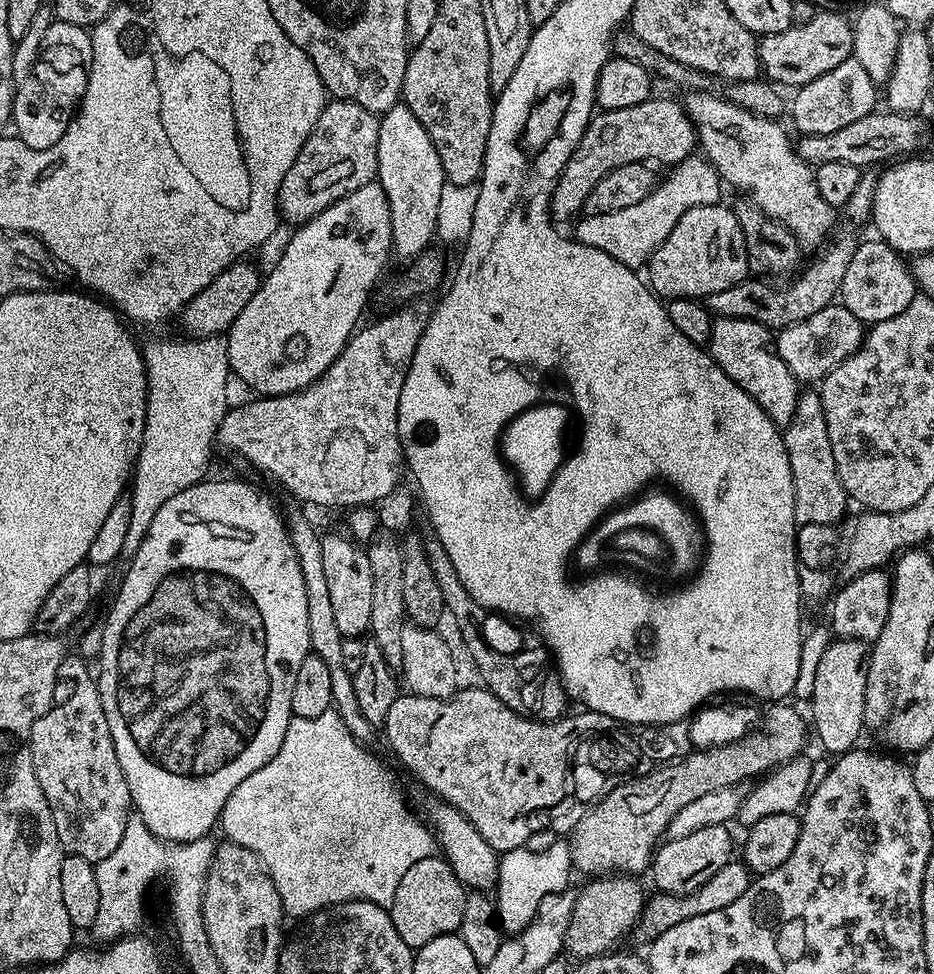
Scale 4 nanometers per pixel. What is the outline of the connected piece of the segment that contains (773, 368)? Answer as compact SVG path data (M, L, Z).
M717 315L712 321L712 329L706 351L712 362L718 365L750 398L762 406L762 410L778 426L787 426L794 412L798 395L798 381L776 352L774 336L757 320L747 320L742 316Z

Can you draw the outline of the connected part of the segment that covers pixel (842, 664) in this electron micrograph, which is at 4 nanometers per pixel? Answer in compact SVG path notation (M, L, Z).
M837 639L835 642L829 643L826 654L822 654L822 662L818 662L818 670L814 674L814 690L810 697L810 703L812 703L812 720L810 716L810 724L814 729L814 736L820 739L820 744L826 751L832 752L831 754L843 754L845 752L851 752L853 748L857 747L858 741L856 740L860 736L860 731L865 731L866 725L864 722L864 707L866 706L866 682L868 681L868 656L866 655L865 647L854 640L842 640Z

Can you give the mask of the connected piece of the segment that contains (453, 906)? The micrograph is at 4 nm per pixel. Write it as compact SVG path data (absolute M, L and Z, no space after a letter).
M433 854L414 862L414 866L406 870L402 882L398 882L398 890L394 890L390 915L398 938L415 950L439 936L459 933L465 899L466 889L447 860Z

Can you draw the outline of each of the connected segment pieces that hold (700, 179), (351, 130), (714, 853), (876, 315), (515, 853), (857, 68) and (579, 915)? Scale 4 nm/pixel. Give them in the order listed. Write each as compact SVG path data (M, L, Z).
M690 155L669 172L672 173L669 174L666 182L661 181L651 195L635 206L626 206L626 210L581 215L575 221L577 222L575 243L592 248L597 254L614 258L627 268L636 270L639 269L639 264L641 267L641 264L651 255L653 249L668 237L670 230L674 230L678 218L682 218L686 210L721 203L721 176L711 161L703 155Z
M329 99L280 187L280 215L299 226L374 180L380 121L353 100Z
M724 824L702 826L702 830L694 830L694 834L686 834L686 838L665 839L655 849L650 860L652 880L660 887L657 889L670 896L690 897L704 883L710 882L710 878L714 878L714 874L717 874L722 866L726 866L734 856L732 836L726 829Z
M861 239L852 251L846 274L840 283L839 303L865 326L886 322L894 318L894 314L902 314L902 310L906 310L906 306L910 306L912 299L918 295L918 281L913 269L904 265L904 260L901 253L882 239Z
M564 838L553 839L553 844L535 852L532 846L515 848L499 857L500 879L495 887L494 902L498 911L498 920L503 931L515 934L528 925L538 914L542 902L548 896L557 896L569 887L568 879L574 873L572 850L569 841Z
M847 58L834 70L814 78L808 84L799 85L795 89L796 97L790 100L790 116L799 130L804 134L834 134L834 130L842 130L842 126L850 126L850 122L858 122L858 118L866 118L877 107L876 92L878 86L862 70L862 62Z
M612 874L609 880L596 878L593 884L588 884L584 888L584 893L579 893L576 904L572 907L572 912L568 915L568 929L564 935L564 948L572 951L576 958L587 958L590 956L602 956L613 951L616 940L620 940L632 927L635 926L646 912L646 895L644 888L639 884L639 879L628 874Z

